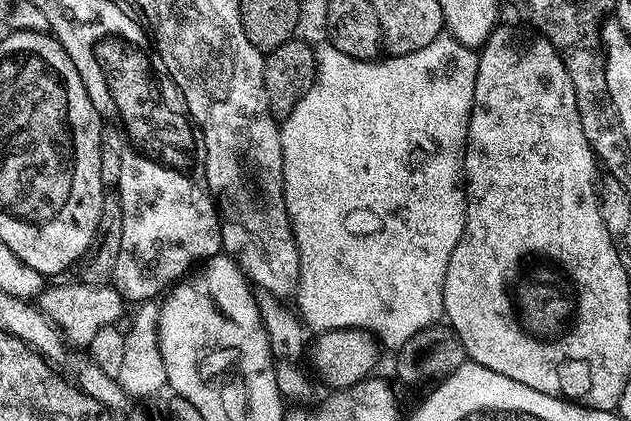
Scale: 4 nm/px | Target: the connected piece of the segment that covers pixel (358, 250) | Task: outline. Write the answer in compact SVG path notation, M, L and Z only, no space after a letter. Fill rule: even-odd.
M451 36L438 37L426 44L426 48L418 48L409 54L388 56L383 60L351 58L346 56L346 52L338 52L338 48L331 44L323 45L315 47L315 82L280 126L284 157L284 203L288 209L288 219L292 222L292 234L296 237L300 257L300 279L294 295L297 306L295 309L309 331L366 330L378 336L385 347L388 345L399 348L406 344L406 340L410 340L410 336L422 332L428 326L437 325L444 312L446 268L450 264L454 248L458 248L458 240L462 240L462 232L468 219L466 186L462 181L462 159L474 100L476 69L480 67L480 60L473 47L463 46L457 38Z

